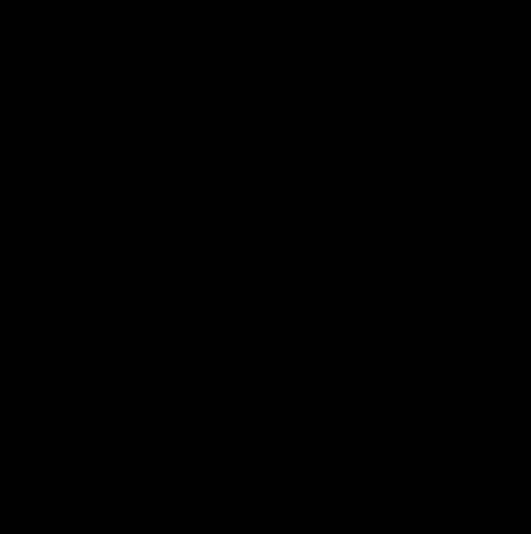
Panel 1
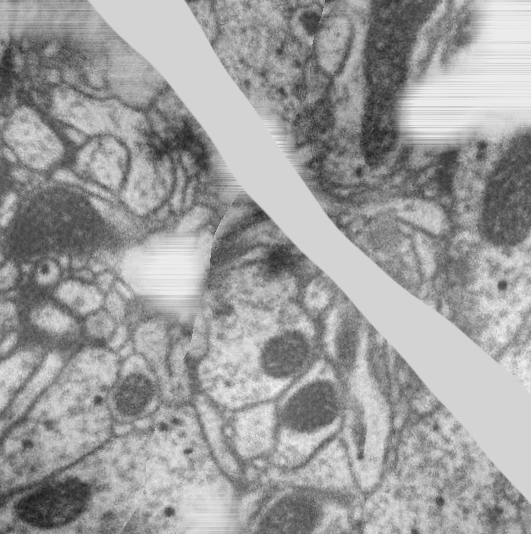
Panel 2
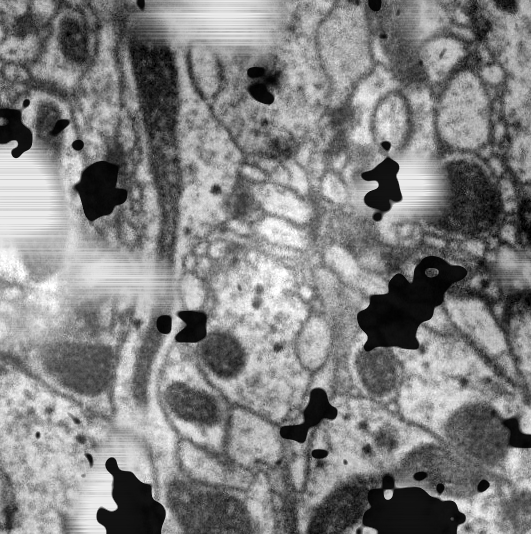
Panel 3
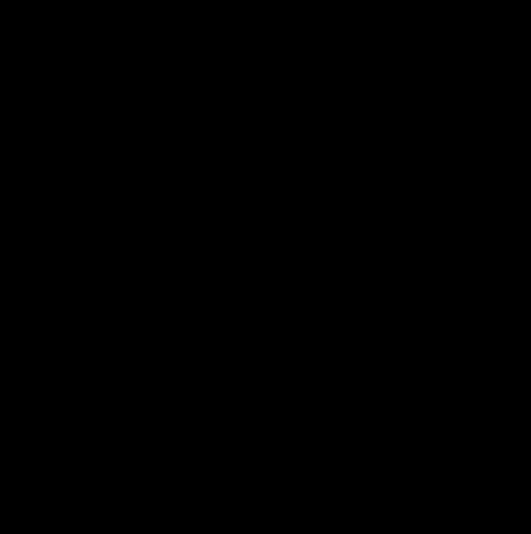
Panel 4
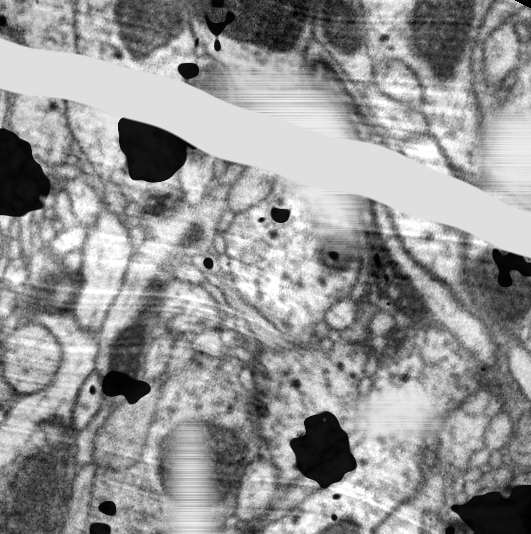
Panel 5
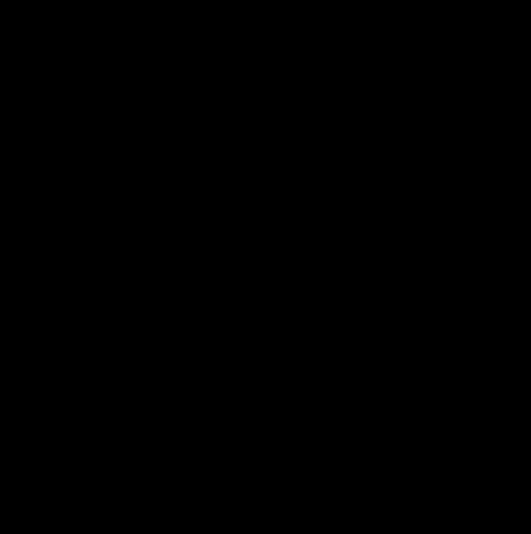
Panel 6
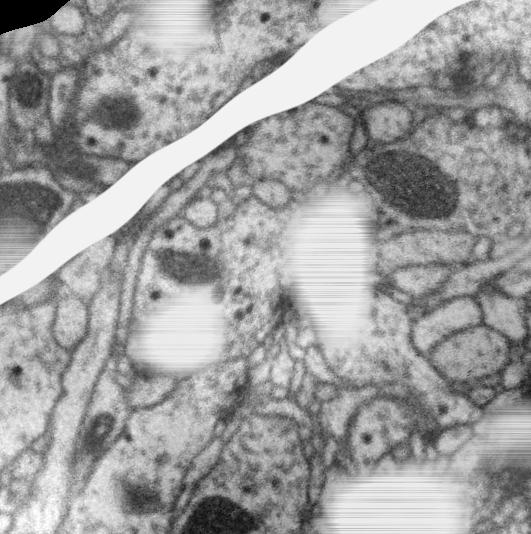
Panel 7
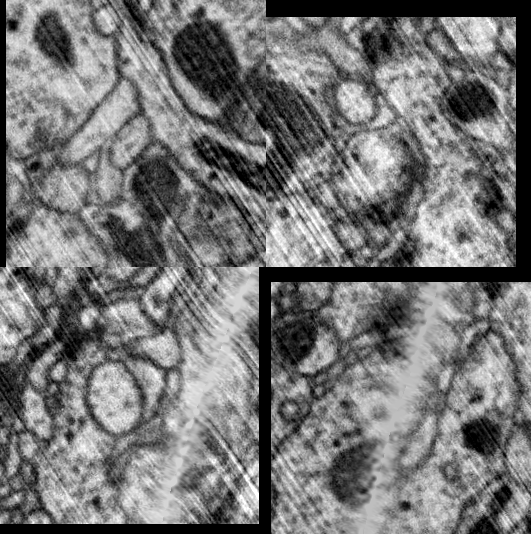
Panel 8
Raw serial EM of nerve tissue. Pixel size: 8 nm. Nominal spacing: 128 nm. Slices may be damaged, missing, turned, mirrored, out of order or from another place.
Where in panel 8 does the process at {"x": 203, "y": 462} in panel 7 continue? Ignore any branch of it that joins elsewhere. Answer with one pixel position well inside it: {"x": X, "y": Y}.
{"x": 418, "y": 447}

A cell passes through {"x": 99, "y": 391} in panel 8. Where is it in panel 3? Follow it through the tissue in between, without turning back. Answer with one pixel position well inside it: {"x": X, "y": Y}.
{"x": 462, "y": 124}

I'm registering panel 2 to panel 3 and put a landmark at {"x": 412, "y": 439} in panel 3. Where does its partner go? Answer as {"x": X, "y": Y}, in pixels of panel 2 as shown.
{"x": 95, "y": 469}

